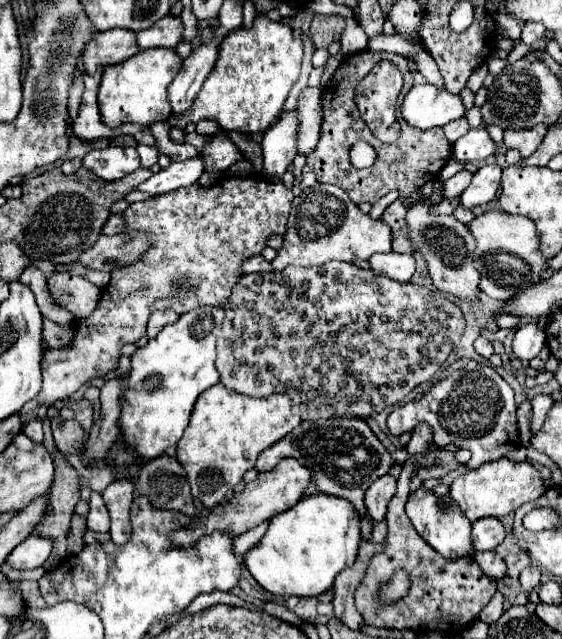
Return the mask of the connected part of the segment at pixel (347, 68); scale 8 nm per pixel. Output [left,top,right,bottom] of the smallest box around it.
[307,54,451,206]

